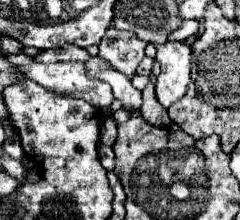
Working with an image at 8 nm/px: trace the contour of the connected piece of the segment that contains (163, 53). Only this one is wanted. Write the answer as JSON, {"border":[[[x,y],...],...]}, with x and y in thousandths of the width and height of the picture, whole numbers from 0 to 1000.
{"border":[[[771,195],[663,205],[654,277],[671,286],[671,332],[646,368],[646,441],[688,495],[704,495],[704,477],[746,459],[779,414],[796,332],[796,214]]]}

